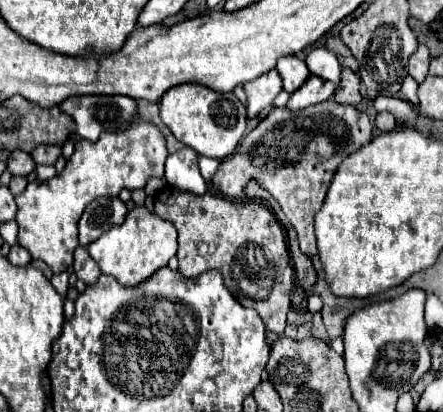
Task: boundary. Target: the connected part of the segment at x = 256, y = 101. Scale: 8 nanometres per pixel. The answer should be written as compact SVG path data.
M271 70L263 74L261 78L255 78L251 82L245 82L245 94L247 94L247 114L249 118L257 116L263 108L271 106L273 98L283 90L281 76L277 70Z

